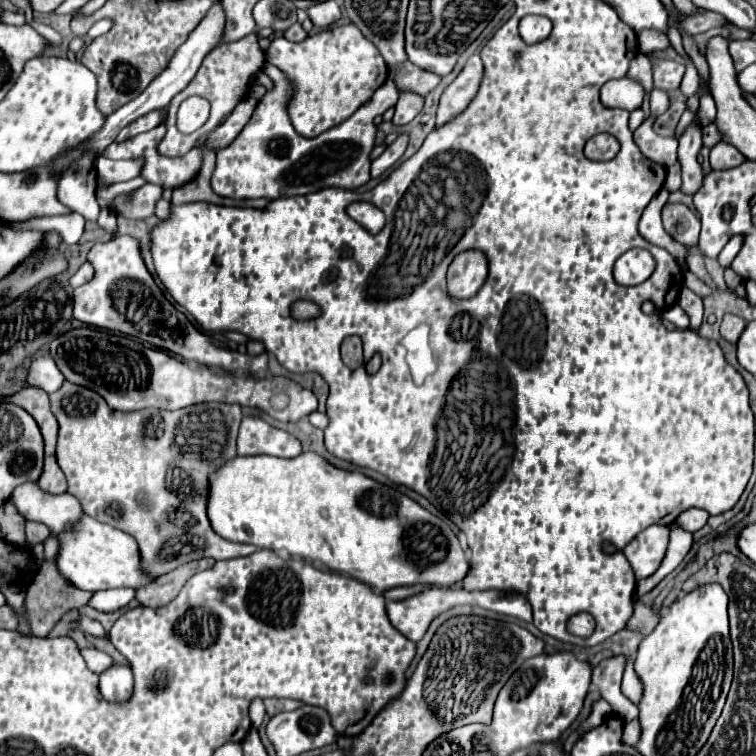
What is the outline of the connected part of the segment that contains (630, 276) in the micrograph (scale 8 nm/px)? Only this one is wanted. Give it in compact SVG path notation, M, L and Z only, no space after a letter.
M631 249L621 255L615 263L615 281L619 285L639 285L643 283L655 269L655 261L649 251Z

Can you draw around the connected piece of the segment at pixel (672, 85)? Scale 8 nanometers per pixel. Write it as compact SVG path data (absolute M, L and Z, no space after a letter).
M653 61L654 87L665 91L677 89L681 85L685 65L675 61Z

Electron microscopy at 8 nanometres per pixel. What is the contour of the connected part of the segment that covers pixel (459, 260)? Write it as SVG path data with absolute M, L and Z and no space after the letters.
M461 251L447 271L447 289L455 299L473 297L487 279L487 257L483 251Z

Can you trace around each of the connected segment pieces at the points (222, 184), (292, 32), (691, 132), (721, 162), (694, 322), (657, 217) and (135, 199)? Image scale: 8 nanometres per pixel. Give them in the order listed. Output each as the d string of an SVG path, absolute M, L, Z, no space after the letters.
M265 63L263 71L275 81L275 89L265 93L259 101L253 117L237 135L237 139L217 153L217 167L211 179L213 191L221 197L231 199L279 199L279 197L295 197L307 195L325 187L341 187L355 189L369 181L371 167L371 151L375 147L377 125L373 119L379 113L393 107L399 98L398 90L388 79L347 121L335 125L333 129L321 133L319 137L307 139L301 137L283 111L283 103L287 101L289 87L283 73Z
M301 23L291 25L291 29L287 29L287 33L285 33L285 39L287 39L287 41L293 41L293 43L301 43L301 41L305 41L307 37L309 37L309 33L301 27Z
M697 117L687 127L687 131L681 135L679 151L677 151L679 163L681 163L681 177L683 177L681 193L685 193L685 195L695 195L703 187L703 179L705 179L703 167L693 153L693 142L702 142L701 125L699 125Z
M717 143L711 149L709 161L711 161L711 169L731 169L731 167L741 165L745 161L745 157L735 147L727 147L725 143Z
M683 287L681 293L679 293L679 299L677 299L679 306L686 312L691 319L691 329L693 331L699 331L701 323L703 323L703 303L701 303L701 297L695 295L691 289Z
M662 188L653 199L651 205L643 211L641 223L639 223L639 233L643 235L643 239L647 239L649 243L655 243L657 247L666 249L671 255L675 251L681 251L681 243L677 243L673 237L665 231L661 219L661 210L669 198L667 190Z
M145 183L143 187L113 199L111 211L125 219L147 219L155 213L155 203L163 197L163 187Z

